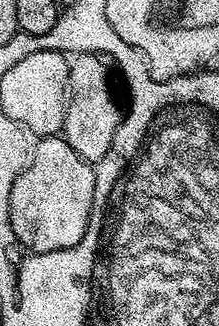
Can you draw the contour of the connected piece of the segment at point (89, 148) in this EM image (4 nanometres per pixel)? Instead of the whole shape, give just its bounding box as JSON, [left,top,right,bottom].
[62,52,122,164]

